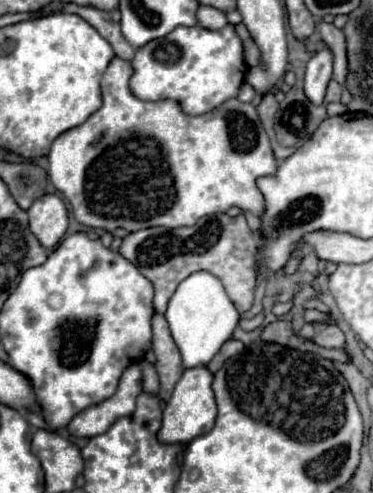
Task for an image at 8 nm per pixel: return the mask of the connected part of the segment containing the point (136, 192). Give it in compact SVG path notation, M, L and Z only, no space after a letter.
M113 58L101 80L103 106L81 126L55 138L47 156L49 180L69 200L75 220L105 232L113 232L115 228L137 232L151 226L193 226L199 218L227 212L231 206L239 206L241 210L259 216L263 212L263 196L259 194L255 180L273 174L277 164L255 106L229 98L207 114L183 114L181 104L175 100L143 102L135 98L129 90L131 74L131 62Z

